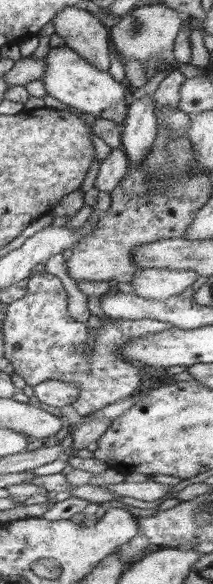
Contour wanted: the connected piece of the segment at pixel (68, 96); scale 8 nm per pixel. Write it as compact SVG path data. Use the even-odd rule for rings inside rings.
M52 48L48 56L43 58L48 70L40 81L44 84L47 94L72 106L81 113L92 114L97 118L114 121L120 128L128 116L130 88L125 83L118 83L109 73L94 69L91 62L84 60L72 48Z

